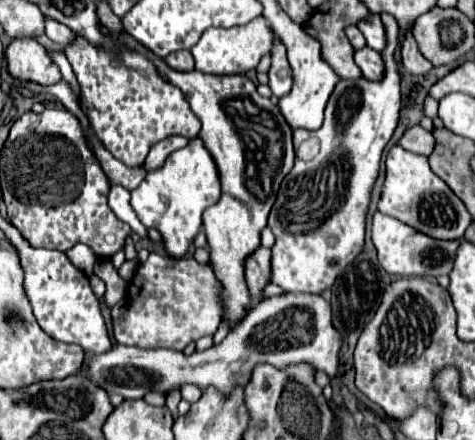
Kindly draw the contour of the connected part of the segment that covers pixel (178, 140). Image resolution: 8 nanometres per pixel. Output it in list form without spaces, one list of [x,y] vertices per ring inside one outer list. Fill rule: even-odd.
[[[168,137],[168,139],[164,139],[164,141],[156,143],[156,145],[150,149],[150,153],[148,153],[146,161],[144,161],[146,171],[162,167],[164,159],[166,159],[172,151],[186,147],[186,143],[188,143],[188,139],[186,139],[186,137]]]

